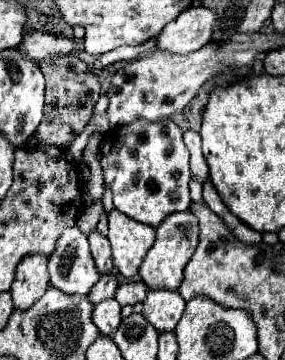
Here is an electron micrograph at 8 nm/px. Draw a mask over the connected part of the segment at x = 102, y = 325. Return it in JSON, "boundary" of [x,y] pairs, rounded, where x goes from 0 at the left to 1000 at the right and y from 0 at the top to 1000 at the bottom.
{"boundary":[[[372,831],[372,836],[344,842],[344,847],[330,847],[323,892],[351,914],[358,931],[393,936],[393,925],[414,914],[414,903],[428,892],[428,881],[421,881],[421,842],[407,831]]]}

